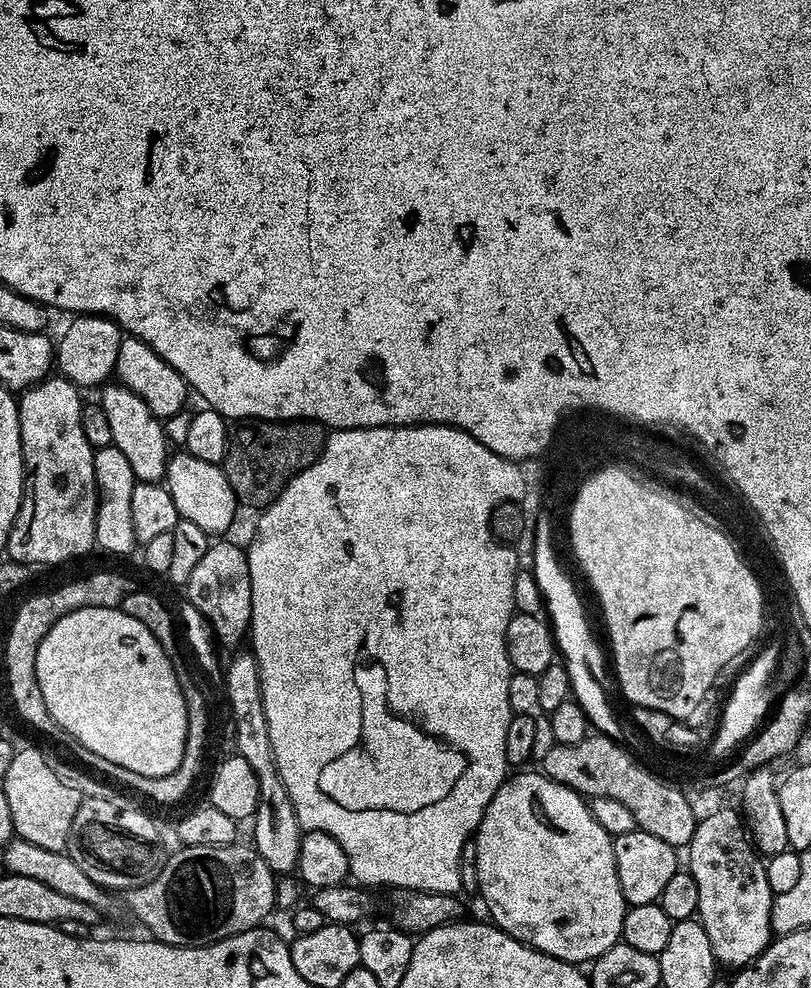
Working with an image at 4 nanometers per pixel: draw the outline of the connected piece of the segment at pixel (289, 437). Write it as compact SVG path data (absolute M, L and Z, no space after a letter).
M307 420L244 422L228 433L228 449L223 469L237 501L263 510L276 501L282 490L299 472L309 468L324 448L326 429L323 424Z

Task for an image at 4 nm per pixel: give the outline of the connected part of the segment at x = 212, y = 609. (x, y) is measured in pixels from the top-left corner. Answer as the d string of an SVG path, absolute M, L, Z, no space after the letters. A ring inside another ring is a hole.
M224 540L221 544L209 543L198 566L190 573L186 585L186 600L204 616L211 634L221 644L236 644L249 635L252 627L252 591L248 553L243 547Z

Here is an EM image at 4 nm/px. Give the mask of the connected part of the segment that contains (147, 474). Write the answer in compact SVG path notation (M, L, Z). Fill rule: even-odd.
M119 382L105 383L100 394L98 405L105 412L110 424L111 445L117 447L130 462L135 479L145 484L163 481L170 455L170 445L164 437L163 423L150 410L150 406L146 406L146 402L138 398L138 394L134 394Z

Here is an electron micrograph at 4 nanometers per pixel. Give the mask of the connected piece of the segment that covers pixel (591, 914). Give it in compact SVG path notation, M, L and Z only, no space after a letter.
M520 770L520 772L515 776L515 774L509 775L505 779L504 784L497 792L494 794L494 798L490 802L490 806L486 810L486 814L478 821L478 827L474 832L474 839L477 844L477 878L479 886L479 899L484 899L484 904L488 907L488 912L490 915L491 923L495 924L497 928L501 928L506 934L510 934L515 938L515 940L521 940L523 944L530 945L531 948L537 948L539 952L545 952L548 956L553 956L559 960L565 960L568 964L574 964L577 966L583 965L583 960L585 962L591 962L597 960L598 957L603 954L606 950L610 950L615 944L621 943L624 934L624 913L626 911L626 901L624 895L622 894L622 886L618 882L618 870L614 866L614 850L612 849L613 837L608 835L606 830L602 830L602 826L598 826L598 822L594 818L589 801L585 797L581 796L580 793L576 792L572 788L567 788L562 786L558 782L554 782L550 777L541 774L539 771L536 772L524 772L528 770Z

